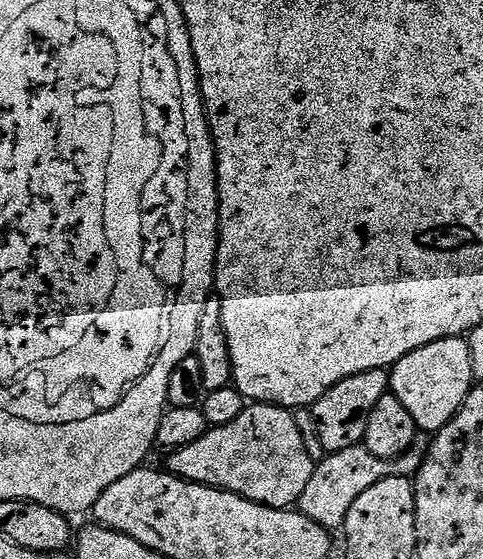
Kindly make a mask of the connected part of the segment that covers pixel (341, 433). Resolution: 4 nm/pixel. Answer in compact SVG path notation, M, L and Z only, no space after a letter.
M368 370L355 376L347 376L347 380L339 380L311 409L315 428L319 428L319 441L323 443L326 455L337 454L352 446L360 446L365 441L367 420L371 420L371 412L375 404L390 393L389 370Z

